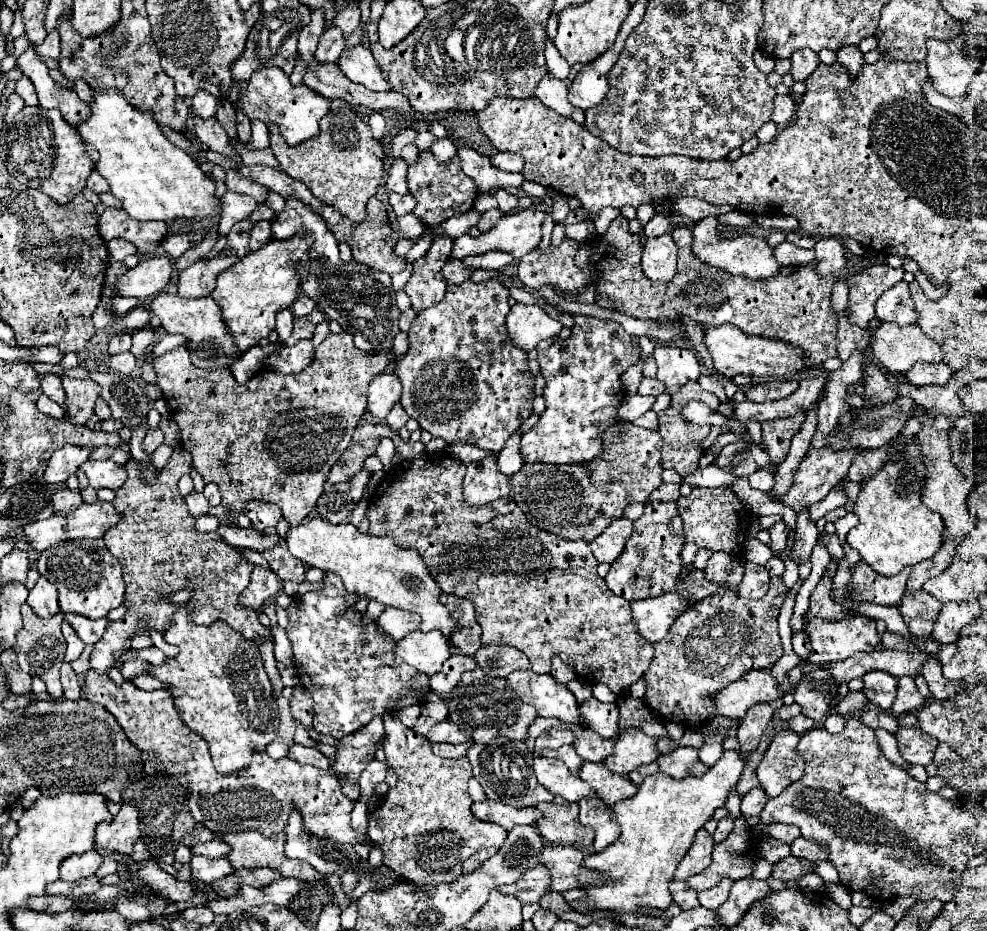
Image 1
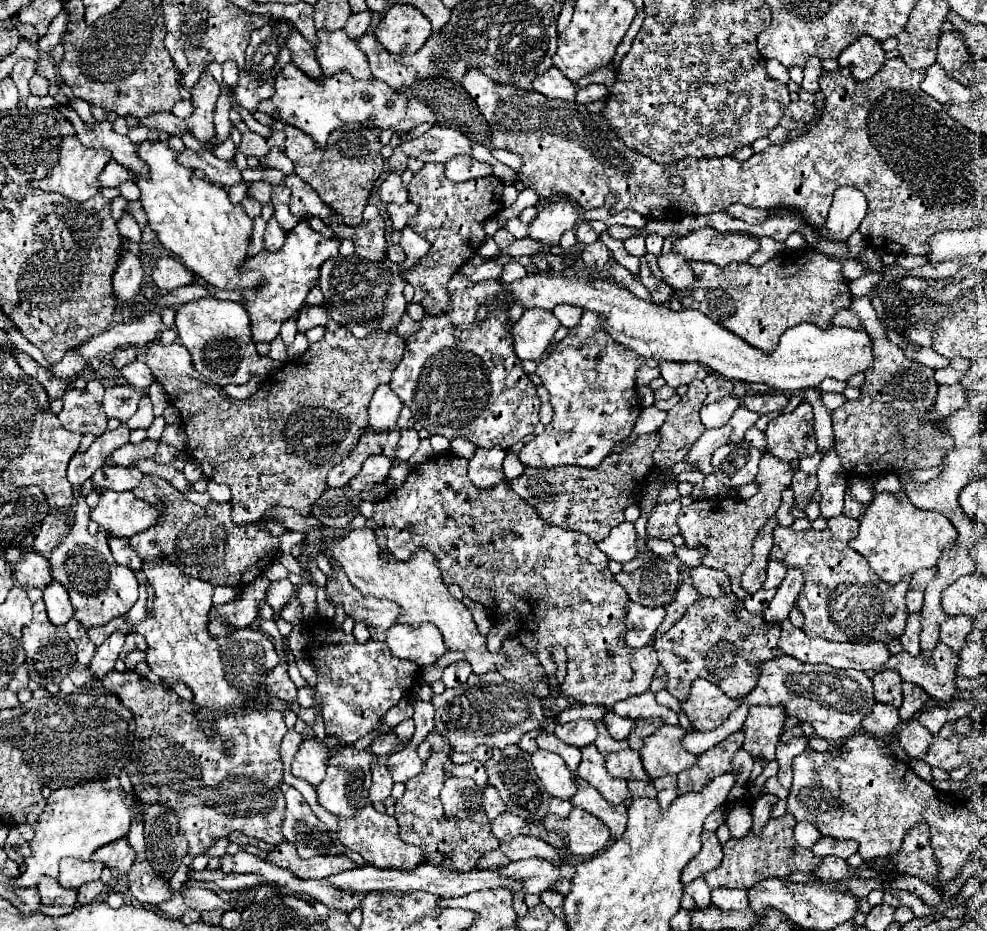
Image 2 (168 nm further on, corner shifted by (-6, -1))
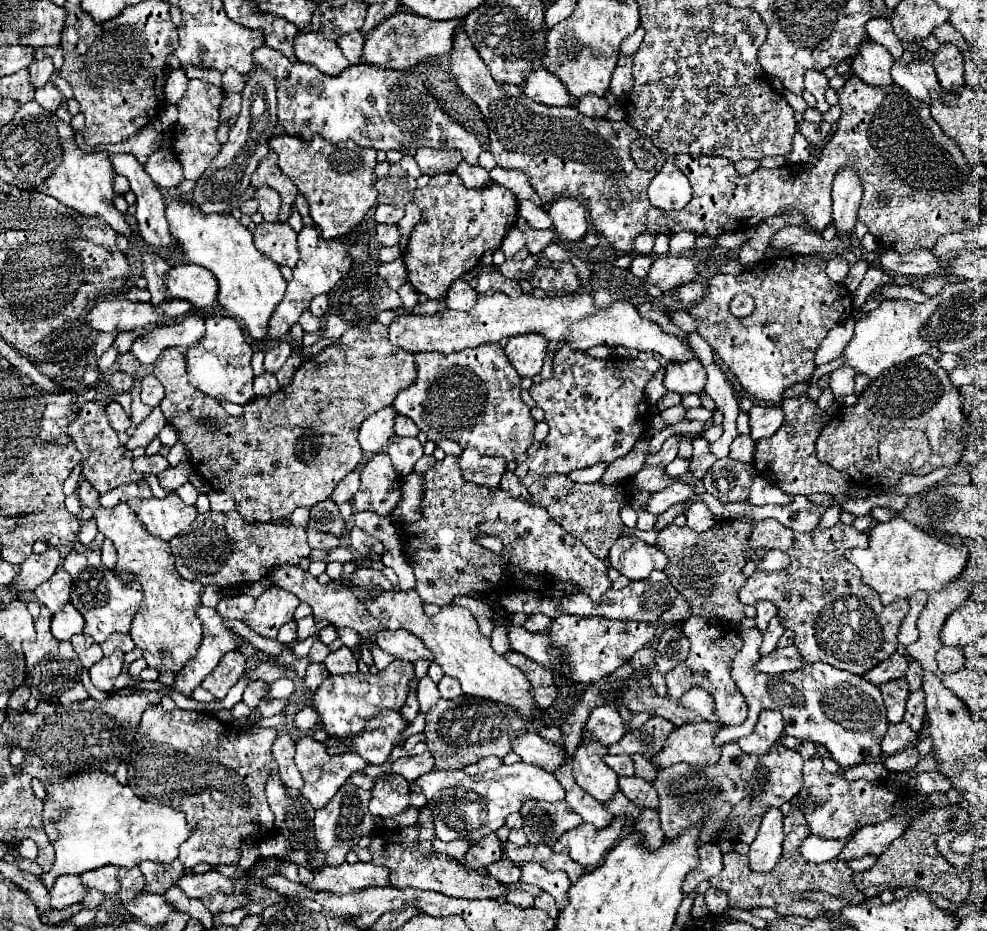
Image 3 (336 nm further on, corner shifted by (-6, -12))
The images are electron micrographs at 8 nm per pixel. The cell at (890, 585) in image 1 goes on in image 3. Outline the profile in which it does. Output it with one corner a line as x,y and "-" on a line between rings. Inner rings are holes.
759,520
751,530
749,550
779,548
791,556
791,566
777,574
755,570
739,590
739,600
749,606
755,606
759,600
773,602
777,616
785,620
785,628
795,632
795,648
807,664
825,662
833,668
863,676
897,650
899,626
909,608
907,600
895,600
883,606
877,592
861,582
857,566
845,560
845,550
867,546
869,536
843,522
827,530
815,528
813,532
799,534
777,520

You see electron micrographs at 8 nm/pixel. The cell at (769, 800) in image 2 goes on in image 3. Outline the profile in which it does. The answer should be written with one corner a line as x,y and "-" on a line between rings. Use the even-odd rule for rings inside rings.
769,808
749,850
749,868
753,872
770,872
775,868
782,853
784,836
781,810

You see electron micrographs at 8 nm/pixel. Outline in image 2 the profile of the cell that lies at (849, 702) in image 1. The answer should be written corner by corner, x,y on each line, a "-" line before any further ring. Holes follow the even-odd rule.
875,703
873,711
863,719
861,727
863,727
865,733
871,733
875,737
887,737
897,729
899,723
901,723
899,713
893,705

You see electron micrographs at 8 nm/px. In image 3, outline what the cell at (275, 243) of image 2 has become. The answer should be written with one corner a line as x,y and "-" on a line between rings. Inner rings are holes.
261,222
253,232
253,240
259,252
265,252
265,256
269,256
273,262
281,266
293,268
299,260
297,234
289,224

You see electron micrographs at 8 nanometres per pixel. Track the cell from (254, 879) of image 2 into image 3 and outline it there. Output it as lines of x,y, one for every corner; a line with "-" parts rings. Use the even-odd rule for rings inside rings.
207,870
203,874
183,874
175,886
179,886
189,898
201,898
211,892
233,892
233,882
217,870

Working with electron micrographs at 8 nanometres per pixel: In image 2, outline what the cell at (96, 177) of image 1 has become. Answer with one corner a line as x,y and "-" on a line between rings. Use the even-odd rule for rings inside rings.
111,159
97,179
99,179
101,187
119,187
121,183
125,183
129,179
129,169
125,169
123,165
119,165
117,161

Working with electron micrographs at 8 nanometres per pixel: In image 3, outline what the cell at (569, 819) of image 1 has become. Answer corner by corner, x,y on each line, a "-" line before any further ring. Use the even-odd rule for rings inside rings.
615,816
607,828
595,828
593,824
581,824
559,838
559,842
552,846
555,853
569,848
569,856
585,868
595,868
605,854
617,844
625,818

